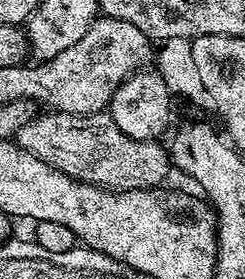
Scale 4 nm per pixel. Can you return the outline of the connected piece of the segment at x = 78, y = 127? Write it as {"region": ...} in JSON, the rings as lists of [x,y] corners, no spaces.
{"region":[[[63,111],[39,114],[28,125],[18,130],[18,146],[38,159],[81,183],[94,183],[97,187],[135,191],[141,187],[165,184],[166,174],[172,171],[172,159],[153,139],[133,139],[120,133],[116,121],[108,113],[97,115],[69,115]]]}

